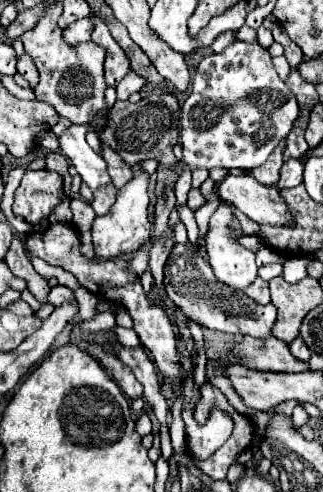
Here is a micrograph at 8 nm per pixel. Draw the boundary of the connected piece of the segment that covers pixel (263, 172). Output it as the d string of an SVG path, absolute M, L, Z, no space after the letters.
M281 140L281 146L277 146L271 152L271 156L265 164L249 170L249 174L253 174L253 178L257 178L265 186L271 186L273 182L277 182L279 180L279 168L283 164L283 150L285 150L285 140Z

